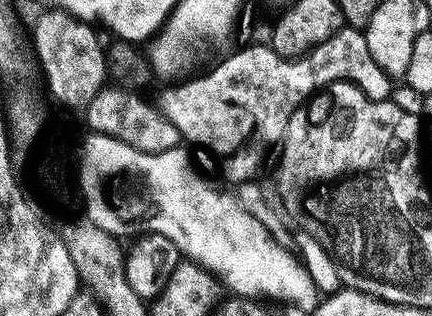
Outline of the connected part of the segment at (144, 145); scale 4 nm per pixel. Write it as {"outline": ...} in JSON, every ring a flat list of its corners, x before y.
{"outline":[[103,87,92,99,92,103,86,105,84,116,93,132,114,136,130,144,137,151,164,152,178,147,182,141,180,131,172,127,168,119,164,119,164,115,155,104,150,102,149,105,142,95,128,89]]}

